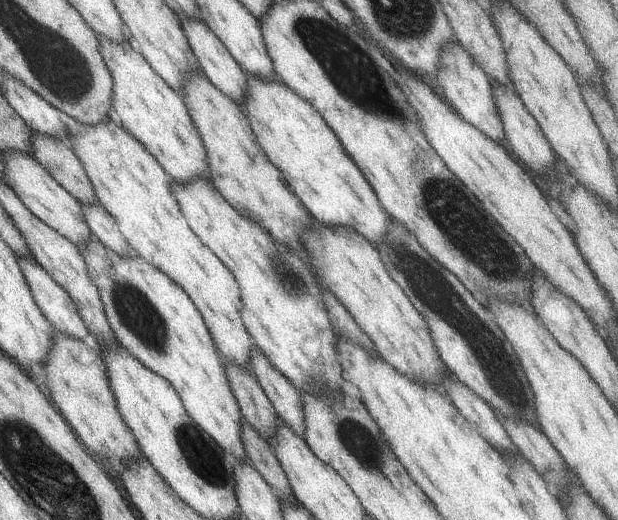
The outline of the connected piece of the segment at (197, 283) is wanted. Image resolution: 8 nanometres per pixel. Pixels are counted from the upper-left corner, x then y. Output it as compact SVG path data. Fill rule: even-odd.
M110 117L104 118L100 123L97 124L82 124L83 132L74 132L70 137L69 141L71 142L70 147L73 149L73 152L78 159L81 161L86 175L89 177L91 184L93 185L95 196L97 197L97 203L100 204L108 213L116 220L116 225L119 227L120 233L126 238L127 244L132 253L140 256L146 263L149 263L152 267L156 267L157 270L160 270L165 276L168 276L174 283L177 283L185 292L186 295L192 300L192 303L196 306L196 309L202 314L202 319L212 336L213 342L215 343L216 349L219 351L219 355L226 362L232 362L233 364L239 365L244 369L247 369L249 372L251 368L249 367L249 357L251 354L251 349L255 347L255 341L253 337L248 333L245 323L241 318L241 308L240 305L240 292L236 279L230 270L214 255L214 252L211 249L208 249L202 243L202 240L190 229L190 226L187 224L184 215L180 211L179 205L176 205L177 201L173 195L171 183L174 182L173 179L168 175L168 172L165 169L162 169L162 166L152 157L152 154L140 143L137 141L133 135L127 133L127 131L122 127L113 122Z

